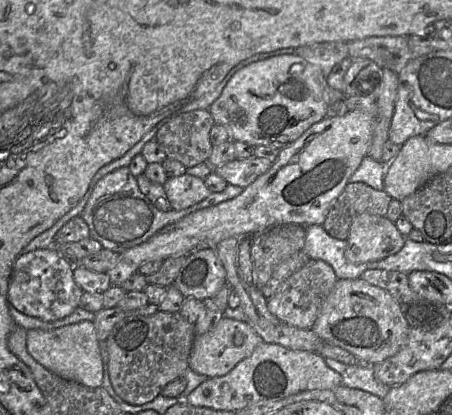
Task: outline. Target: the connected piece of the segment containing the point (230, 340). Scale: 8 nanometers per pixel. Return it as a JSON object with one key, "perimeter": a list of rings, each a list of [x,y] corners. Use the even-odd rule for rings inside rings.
{"perimeter":[[[223,316],[211,330],[195,337],[189,355],[189,367],[194,372],[208,378],[223,376],[248,357],[262,342],[263,339],[246,321]]]}

